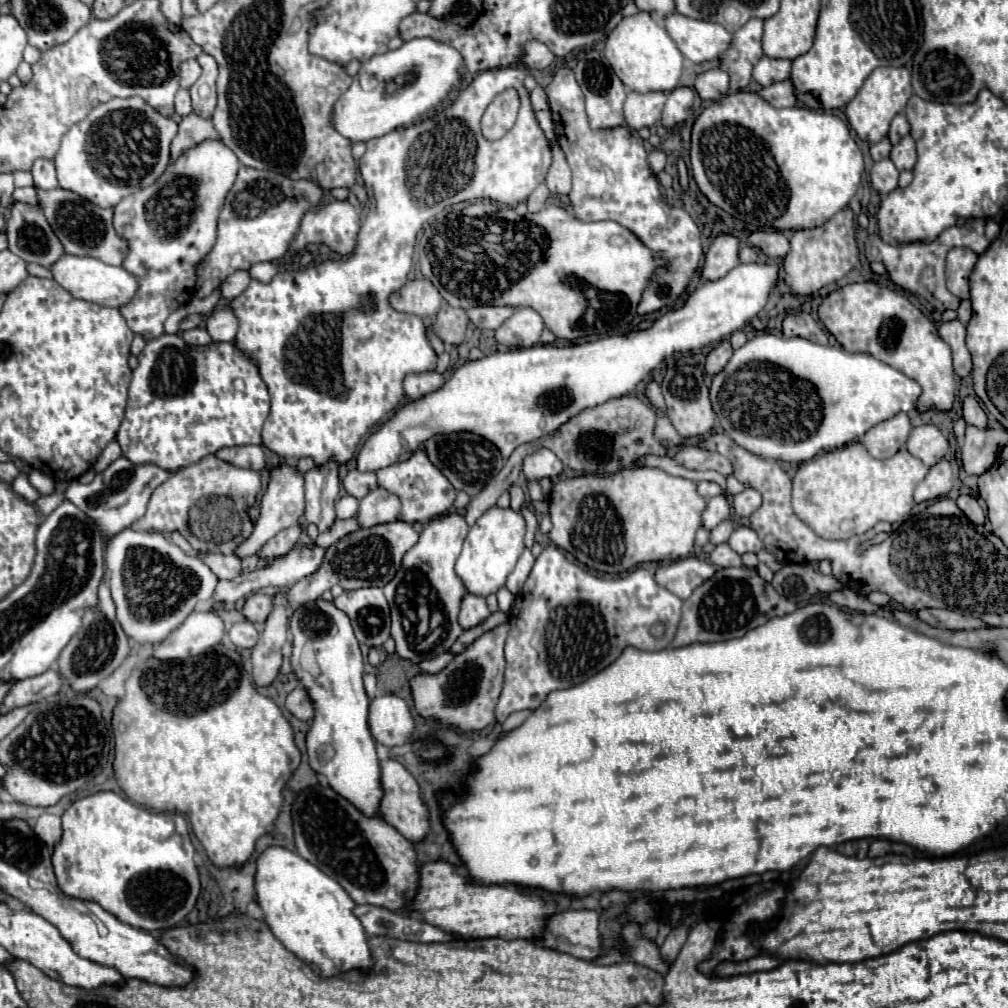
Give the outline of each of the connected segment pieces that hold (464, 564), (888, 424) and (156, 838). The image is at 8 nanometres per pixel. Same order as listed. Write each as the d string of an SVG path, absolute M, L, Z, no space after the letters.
M490 507L486 513L482 513L470 527L464 539L462 553L456 561L456 573L464 581L464 587L470 593L480 593L482 597L496 593L500 587L504 587L508 573L512 573L518 557L524 551L524 533L526 523L520 511Z
M898 413L868 429L866 435L862 437L862 445L868 449L872 457L888 459L906 443L910 429L912 429L910 417L906 413Z
M100 791L74 801L62 815L62 839L52 853L54 875L64 895L94 901L122 923L144 931L164 931L176 927L194 907L200 893L194 847L186 819L178 813L156 813L126 801L114 791Z

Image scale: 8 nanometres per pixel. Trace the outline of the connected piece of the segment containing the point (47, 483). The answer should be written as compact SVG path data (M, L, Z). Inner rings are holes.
M32 471L32 473L28 475L28 479L30 479L30 483L32 483L42 495L48 495L48 493L54 491L54 481L52 481L48 475L40 473L40 471Z

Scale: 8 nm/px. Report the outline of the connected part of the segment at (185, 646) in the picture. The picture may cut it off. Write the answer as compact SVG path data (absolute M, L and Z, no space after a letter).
M196 611L176 633L172 633L164 643L154 645L154 657L158 659L186 659L192 655L202 655L210 647L222 643L226 637L226 627L216 611Z

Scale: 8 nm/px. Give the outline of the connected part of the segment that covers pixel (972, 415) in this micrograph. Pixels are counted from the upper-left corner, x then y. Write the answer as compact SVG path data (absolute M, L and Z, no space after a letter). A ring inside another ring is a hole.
M968 395L964 399L964 419L966 423L972 423L972 425L980 425L982 429L988 427L988 419L986 419L986 413L984 409L980 407L980 403L976 401L974 395Z

